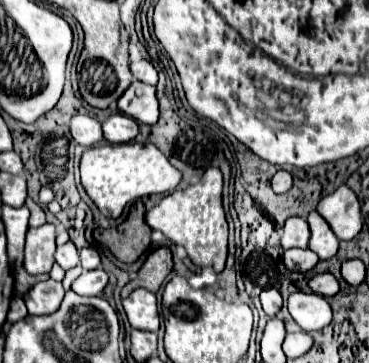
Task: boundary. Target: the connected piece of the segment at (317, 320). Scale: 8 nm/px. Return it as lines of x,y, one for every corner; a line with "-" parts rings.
294,292
288,298
288,310
296,324
306,332
322,330
332,320
332,308
324,296
314,292

